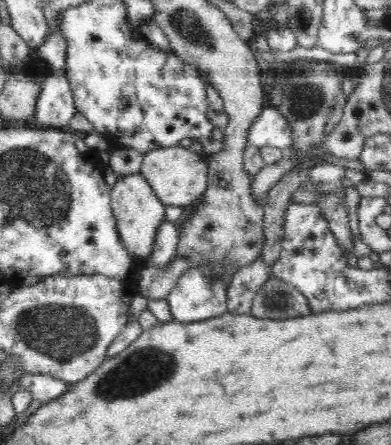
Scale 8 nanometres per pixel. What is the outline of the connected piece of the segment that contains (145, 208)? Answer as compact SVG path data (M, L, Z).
M140 173L119 175L115 185L110 188L111 207L116 221L116 228L123 242L123 247L131 256L132 261L142 259L147 261L153 253L157 229L165 218L165 208L153 189Z

